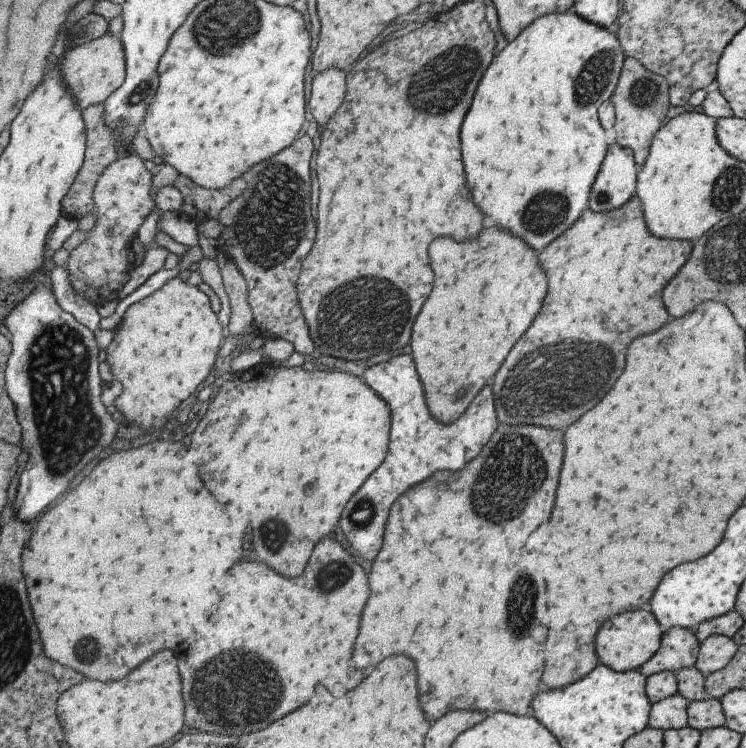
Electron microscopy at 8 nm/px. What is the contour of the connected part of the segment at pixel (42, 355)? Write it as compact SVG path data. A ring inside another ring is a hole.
M51 285L39 286L5 319L13 341L6 368L7 388L23 426L20 446L28 454L14 501L14 516L23 522L35 522L113 444L121 424L101 402L105 382L99 372L95 333L61 308Z

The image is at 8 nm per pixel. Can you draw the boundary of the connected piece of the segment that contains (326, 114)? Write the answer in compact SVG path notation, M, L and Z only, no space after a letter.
M331 68L318 73L312 80L309 112L311 118L317 120L321 126L325 126L333 118L333 114L345 100L347 74L348 72L343 69Z

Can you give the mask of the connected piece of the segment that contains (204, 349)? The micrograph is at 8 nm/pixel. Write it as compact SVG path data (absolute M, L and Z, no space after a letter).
M180 276L171 278L159 292L129 306L123 322L116 328L113 342L105 349L105 354L109 354L106 363L113 378L123 384L123 394L117 396L113 404L118 410L123 410L129 422L139 424L147 432L163 428L183 400L191 398L209 378L215 366L219 366L225 328L215 311L209 296L198 286L187 284Z

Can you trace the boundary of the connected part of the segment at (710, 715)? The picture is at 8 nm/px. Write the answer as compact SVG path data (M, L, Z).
M703 699L687 704L687 727L699 732L713 727L723 727L725 717L718 699Z

